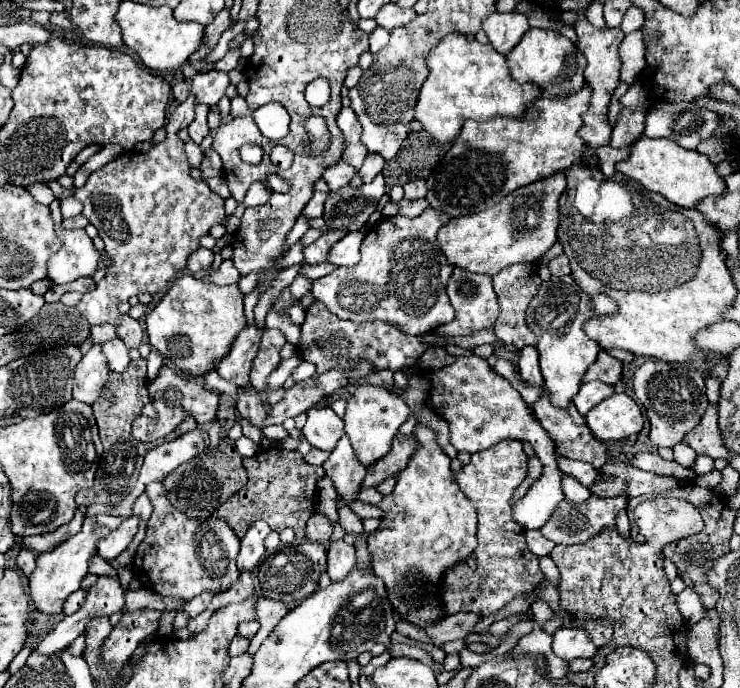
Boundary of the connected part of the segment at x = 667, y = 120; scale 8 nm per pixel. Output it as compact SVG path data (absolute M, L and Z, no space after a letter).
M656 103L648 117L646 117L646 137L666 137L682 145L684 149L696 149L696 145L708 137L712 137L714 129L718 127L718 115L714 111L708 111L704 107L698 107L696 103Z

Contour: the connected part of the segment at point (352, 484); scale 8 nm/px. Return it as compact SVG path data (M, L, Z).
M342 437L338 441L336 449L330 453L328 461L322 467L326 471L326 477L330 477L338 497L346 503L354 501L366 475L366 467L358 465L358 459L350 449L348 437Z

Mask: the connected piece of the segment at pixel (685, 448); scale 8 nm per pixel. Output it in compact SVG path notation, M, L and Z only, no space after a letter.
M678 443L674 445L674 461L678 461L682 467L692 467L696 459L696 451L688 443Z

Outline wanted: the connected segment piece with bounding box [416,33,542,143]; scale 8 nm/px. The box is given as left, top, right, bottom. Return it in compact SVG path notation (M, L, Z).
M446 35L428 55L430 75L422 85L416 119L440 143L460 135L466 119L490 121L496 117L524 117L526 105L542 97L542 89L532 83L518 83L510 77L504 55L498 55L492 45L466 41L462 35Z

